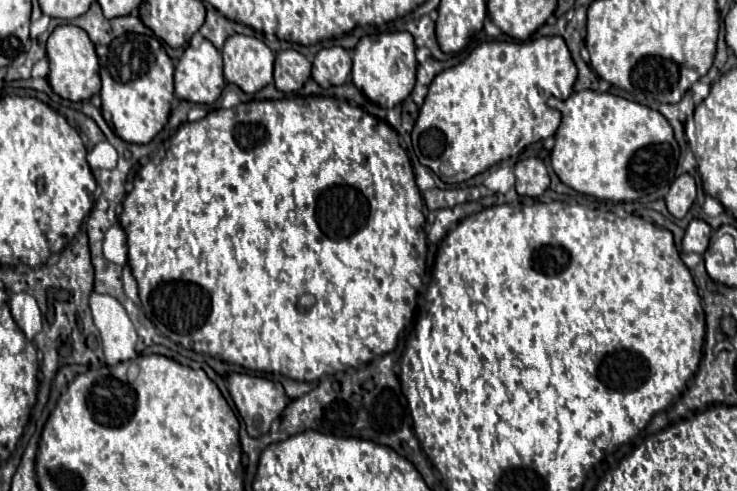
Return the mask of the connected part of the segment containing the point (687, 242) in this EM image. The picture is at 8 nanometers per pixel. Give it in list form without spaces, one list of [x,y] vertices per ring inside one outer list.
[[[694,219],[688,225],[684,241],[682,241],[684,253],[698,253],[698,255],[702,255],[706,251],[706,247],[708,247],[710,235],[712,235],[710,225],[706,221],[702,221],[702,219]]]

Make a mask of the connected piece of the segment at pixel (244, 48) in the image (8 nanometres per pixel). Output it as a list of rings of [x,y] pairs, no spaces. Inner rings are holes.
[[[230,35],[222,49],[224,77],[244,93],[256,93],[272,83],[274,53],[256,37]]]

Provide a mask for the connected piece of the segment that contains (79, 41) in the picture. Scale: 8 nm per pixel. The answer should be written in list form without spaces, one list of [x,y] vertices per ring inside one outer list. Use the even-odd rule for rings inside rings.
[[[60,25],[48,37],[48,59],[50,73],[48,83],[56,95],[68,101],[88,101],[92,95],[100,91],[100,75],[98,75],[98,55],[94,51],[94,43],[76,25]]]

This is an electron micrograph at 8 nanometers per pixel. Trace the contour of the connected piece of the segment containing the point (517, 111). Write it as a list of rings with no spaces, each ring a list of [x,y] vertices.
[[[558,35],[540,37],[532,41],[488,41],[478,45],[468,59],[452,69],[442,71],[428,89],[426,101],[420,109],[420,117],[412,131],[412,145],[422,165],[432,169],[444,183],[462,183],[498,161],[518,155],[526,145],[546,139],[556,133],[562,113],[546,105],[548,97],[568,99],[578,77],[578,69],[566,47],[566,41]]]

